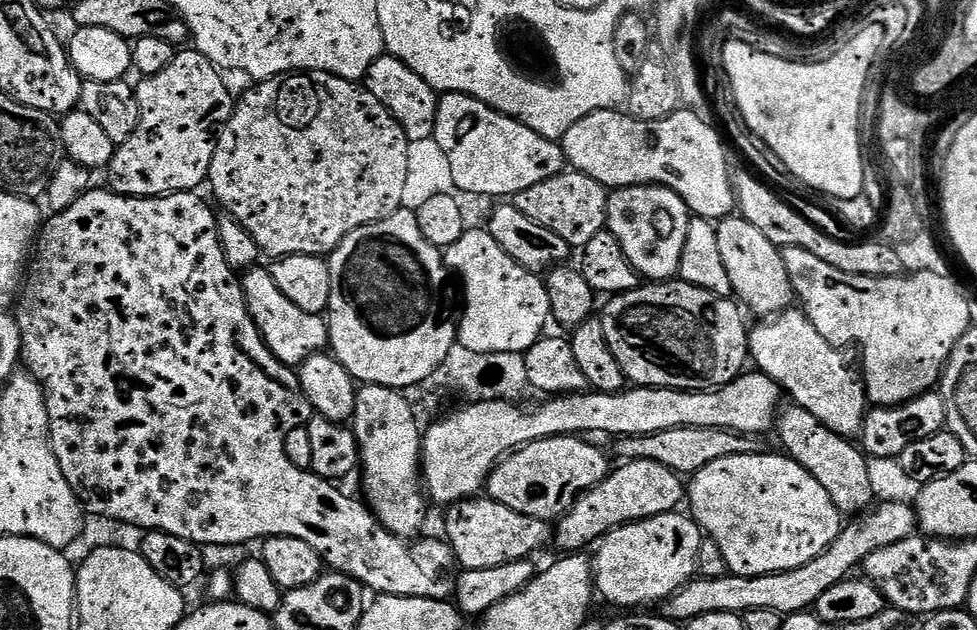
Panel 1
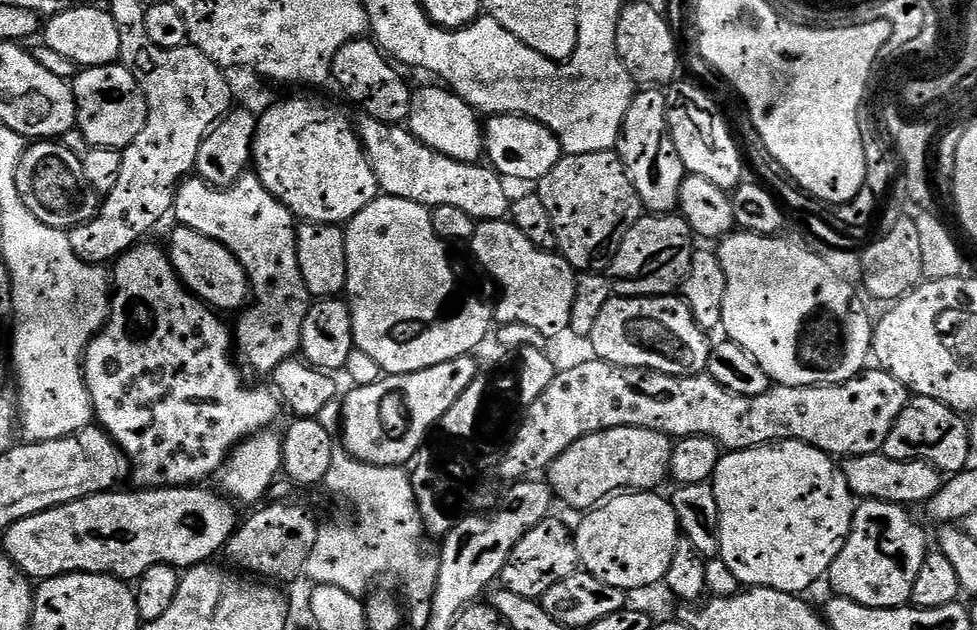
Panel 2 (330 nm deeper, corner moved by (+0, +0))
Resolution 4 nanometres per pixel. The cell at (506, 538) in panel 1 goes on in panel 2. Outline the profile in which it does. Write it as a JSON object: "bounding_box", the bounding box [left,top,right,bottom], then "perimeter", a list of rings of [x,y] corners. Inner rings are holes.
{"bounding_box":[499,518,581,601],"perimeter":[[[549,518],[538,522],[514,546],[506,566],[500,572],[499,583],[527,600],[539,601],[562,578],[570,578],[581,567],[576,538],[571,527],[567,528],[560,520]]]}

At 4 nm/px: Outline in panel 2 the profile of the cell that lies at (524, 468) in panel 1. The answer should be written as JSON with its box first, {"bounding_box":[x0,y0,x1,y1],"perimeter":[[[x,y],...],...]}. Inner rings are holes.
{"bounding_box":[546,428,673,510],"perimeter":[[[611,428],[605,432],[595,432],[589,436],[578,438],[574,446],[570,446],[547,469],[546,480],[550,485],[555,499],[572,508],[591,510],[604,503],[613,494],[625,490],[656,490],[659,484],[669,479],[672,470],[673,437],[664,432],[655,432],[645,428]]]}

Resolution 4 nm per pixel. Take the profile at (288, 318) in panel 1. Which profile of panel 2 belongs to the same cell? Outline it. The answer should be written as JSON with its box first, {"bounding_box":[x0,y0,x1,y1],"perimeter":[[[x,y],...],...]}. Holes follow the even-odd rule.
{"bounding_box":[166,226,250,314],"perimeter":[[[183,226],[173,229],[172,241],[166,244],[166,251],[172,259],[172,268],[180,276],[180,281],[188,287],[189,292],[203,300],[209,308],[224,314],[243,309],[250,300],[250,285],[246,270],[240,265],[238,258],[234,258],[234,254],[226,250],[222,242],[214,242],[214,238],[198,234],[198,230]]]}

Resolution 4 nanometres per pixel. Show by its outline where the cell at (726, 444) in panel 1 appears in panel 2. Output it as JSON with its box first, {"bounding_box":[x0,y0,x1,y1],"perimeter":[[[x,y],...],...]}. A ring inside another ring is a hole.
{"bounding_box":[842,451,945,506],"perimeter":[[[883,451],[865,456],[847,457],[843,461],[842,471],[848,479],[853,496],[905,506],[927,505],[939,494],[945,482],[940,469],[934,465],[921,460],[895,460],[884,455]]]}

